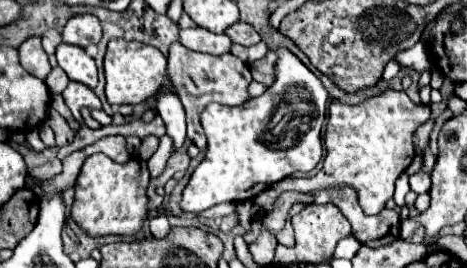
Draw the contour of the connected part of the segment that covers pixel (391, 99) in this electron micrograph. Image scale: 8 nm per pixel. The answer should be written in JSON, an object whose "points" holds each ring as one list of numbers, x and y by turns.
{"points":[[387,90,381,96,369,98,359,106,339,104,337,100,329,106,329,122,325,130,325,164,321,172,313,178,285,178,269,188,265,188,253,202,263,206,267,212,273,210,275,200,287,192,315,192,323,188,343,188,349,186,357,192,359,206,365,214,379,214,389,198,393,198,395,180,407,170,413,162,413,134,415,130,427,122,431,116,429,106,413,104,409,96,401,90]]}

